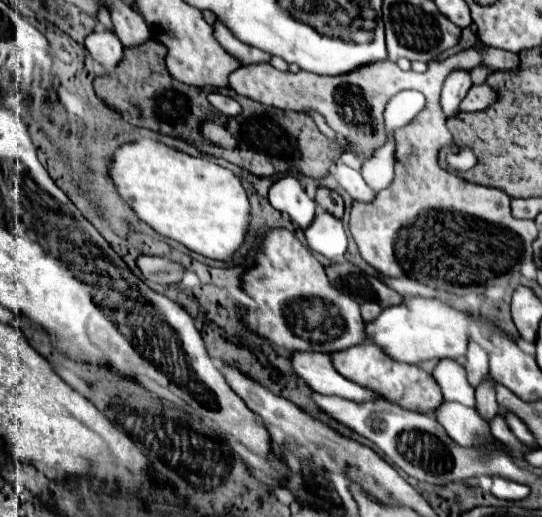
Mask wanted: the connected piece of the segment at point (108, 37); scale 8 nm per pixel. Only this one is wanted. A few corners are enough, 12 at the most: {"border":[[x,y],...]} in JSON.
{"border":[[110,30],[86,36],[86,48],[104,68],[124,58],[124,46]]}

